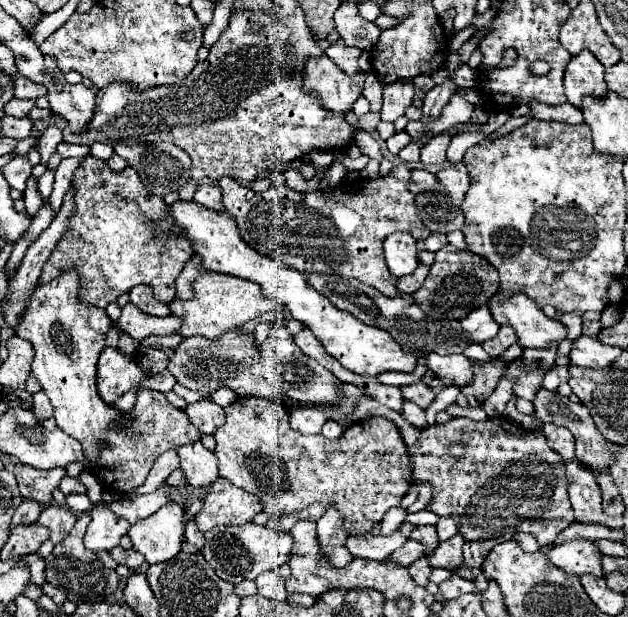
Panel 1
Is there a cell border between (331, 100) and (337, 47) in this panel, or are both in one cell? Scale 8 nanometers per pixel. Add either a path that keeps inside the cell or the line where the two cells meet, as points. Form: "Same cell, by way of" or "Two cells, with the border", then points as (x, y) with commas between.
Two cells, with the border (325, 52), (336, 63), (336, 66), (339, 66), (348, 76), (355, 76), (358, 73), (359, 69)

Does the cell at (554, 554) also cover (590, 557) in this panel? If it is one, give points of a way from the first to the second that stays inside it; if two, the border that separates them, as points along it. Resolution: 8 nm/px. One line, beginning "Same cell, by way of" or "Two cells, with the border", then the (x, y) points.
Same cell, by way of (573, 557)

